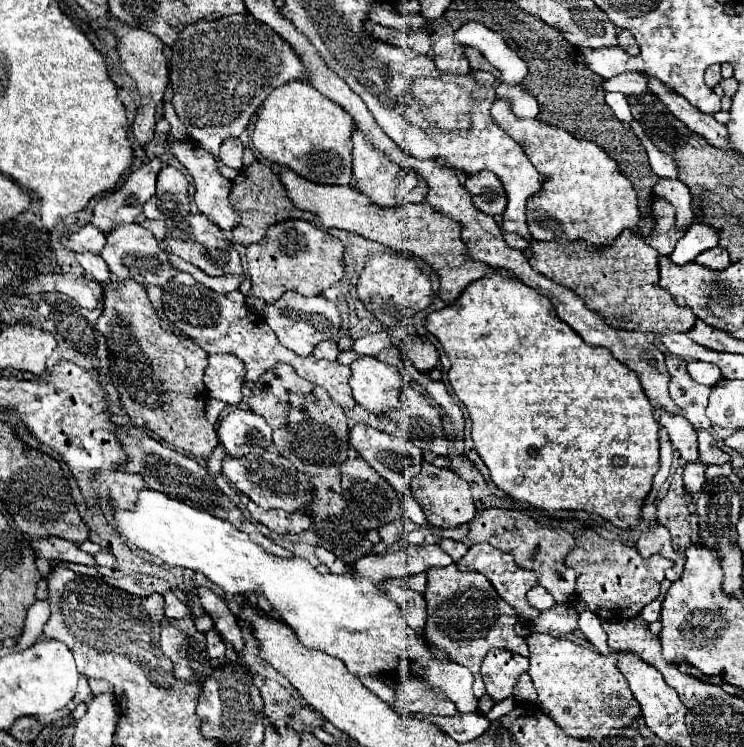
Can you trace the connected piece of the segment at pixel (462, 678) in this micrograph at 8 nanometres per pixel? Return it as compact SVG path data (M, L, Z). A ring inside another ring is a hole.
M140 491L136 509L116 511L114 521L128 541L166 565L180 565L204 573L212 583L234 595L262 595L278 619L296 633L302 645L342 659L352 675L394 675L408 665L408 669L428 687L446 693L458 711L476 711L478 699L472 693L472 671L464 665L436 659L428 645L406 625L400 607L378 589L378 583L388 577L402 579L406 575L426 573L430 567L452 565L452 557L444 553L440 545L410 545L396 553L364 555L354 563L354 575L322 575L314 571L306 559L276 557L264 551L264 547L254 543L246 533L238 531L232 523L212 517L210 513L194 509L160 491Z

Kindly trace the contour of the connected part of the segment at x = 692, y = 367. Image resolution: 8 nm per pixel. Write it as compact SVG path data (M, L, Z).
M700 361L688 363L688 373L696 383L702 383L708 387L716 385L716 381L722 379L720 369L716 369L716 365L708 365L708 363L700 363Z

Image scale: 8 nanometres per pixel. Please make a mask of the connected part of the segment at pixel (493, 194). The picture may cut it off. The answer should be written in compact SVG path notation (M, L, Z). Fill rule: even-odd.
M480 171L476 175L470 175L466 181L466 191L472 197L472 203L476 209L480 209L486 215L502 215L506 209L506 193L502 183L492 171Z

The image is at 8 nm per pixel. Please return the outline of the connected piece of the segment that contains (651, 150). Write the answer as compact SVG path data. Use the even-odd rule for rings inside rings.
M640 133L640 135L636 135L636 137L638 137L638 139L642 141L642 145L646 147L648 159L650 159L650 167L652 167L654 173L656 173L658 177L664 177L664 179L678 179L676 161L672 161L672 157L668 157L668 153L658 151L644 133Z

